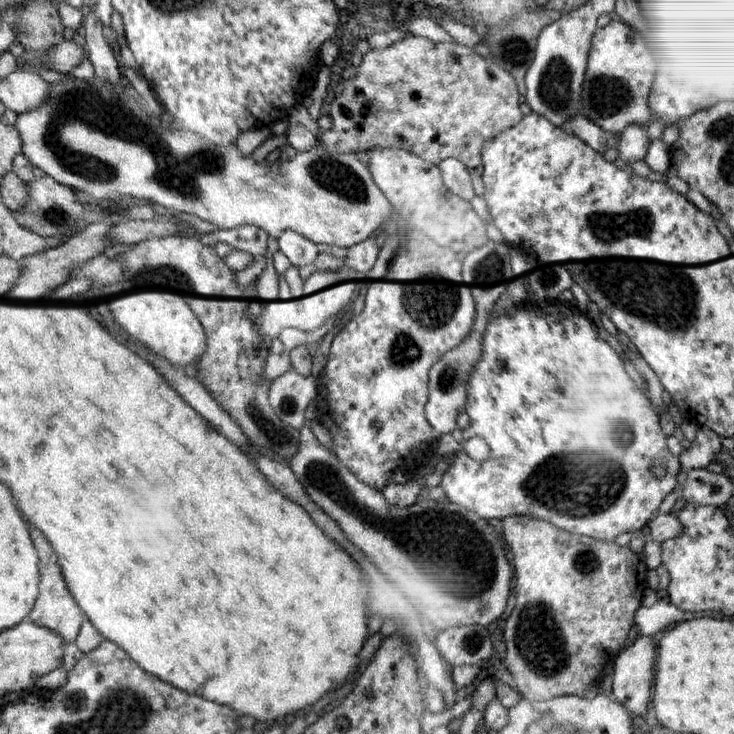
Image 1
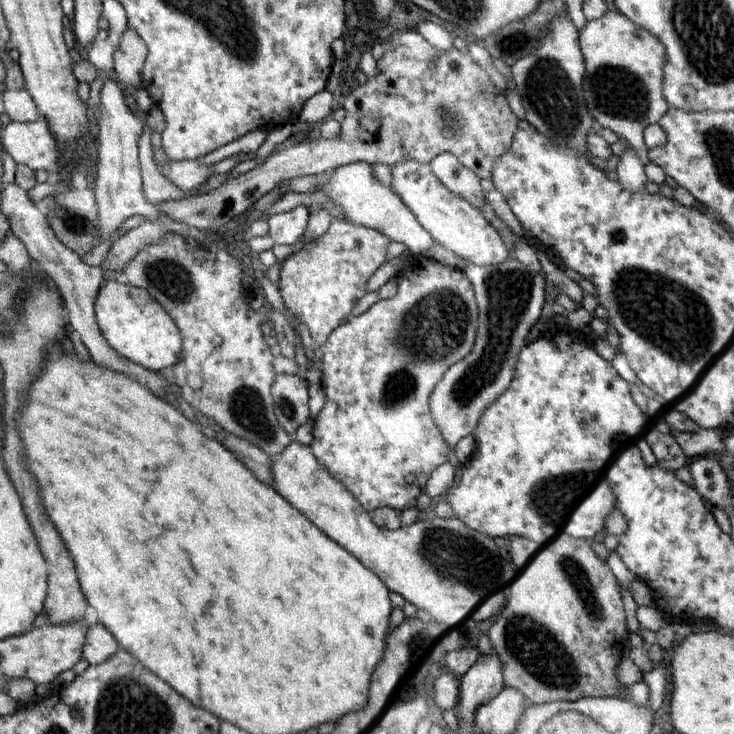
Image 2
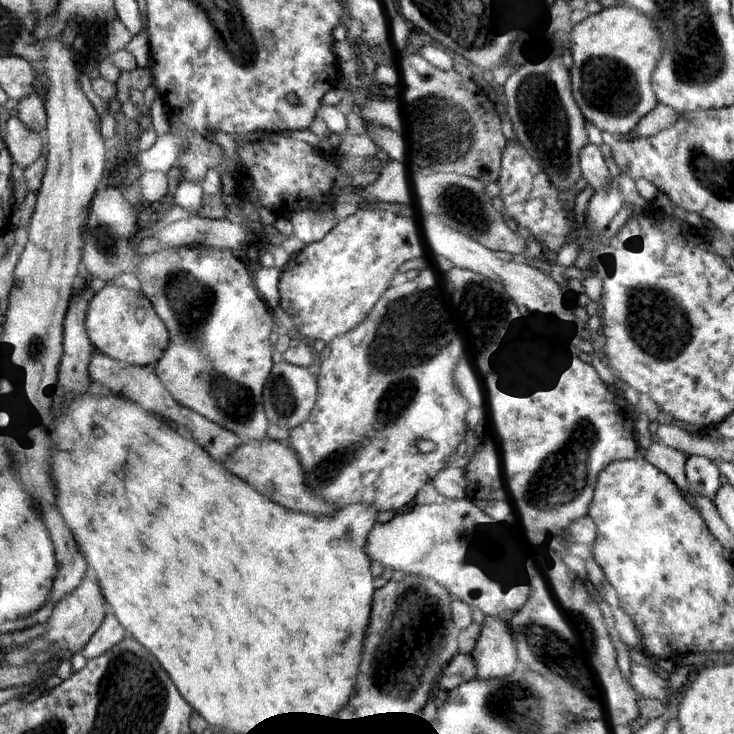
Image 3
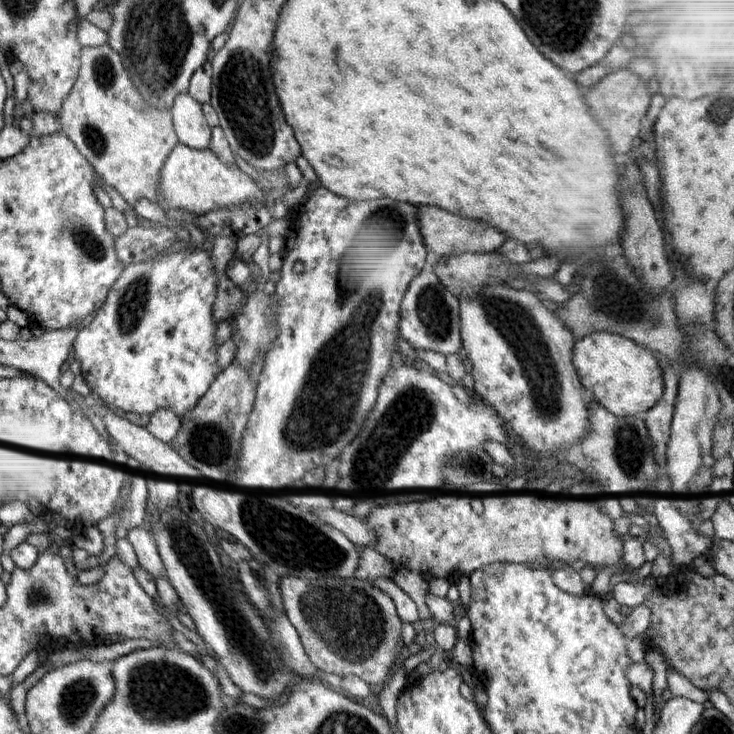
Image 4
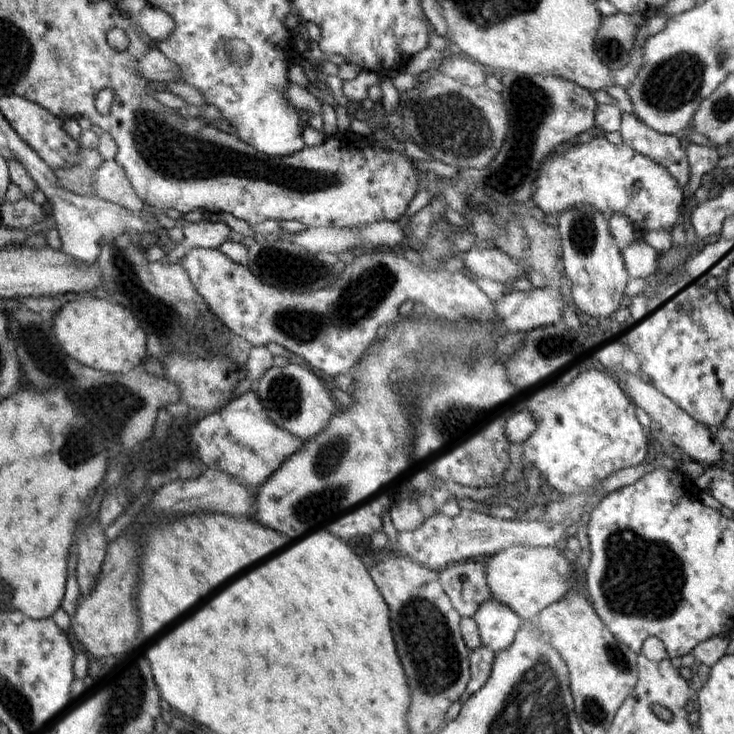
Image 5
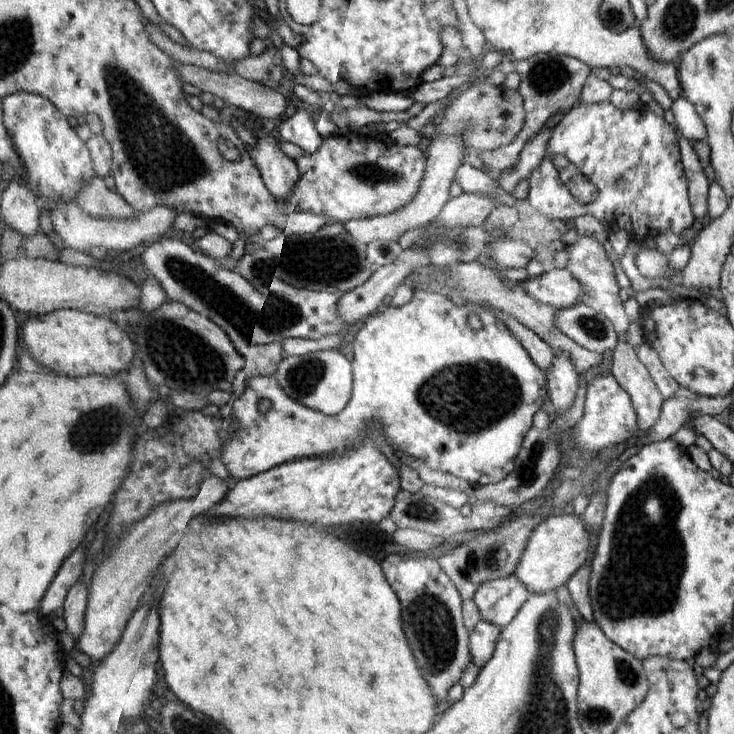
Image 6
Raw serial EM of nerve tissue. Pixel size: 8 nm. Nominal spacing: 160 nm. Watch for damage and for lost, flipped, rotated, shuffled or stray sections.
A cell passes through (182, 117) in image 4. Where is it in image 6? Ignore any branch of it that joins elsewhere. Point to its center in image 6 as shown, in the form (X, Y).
(499, 601)

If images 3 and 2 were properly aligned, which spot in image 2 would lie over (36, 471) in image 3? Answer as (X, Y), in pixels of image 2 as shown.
(46, 476)

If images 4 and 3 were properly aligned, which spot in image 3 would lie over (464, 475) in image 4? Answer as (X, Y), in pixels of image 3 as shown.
(295, 258)

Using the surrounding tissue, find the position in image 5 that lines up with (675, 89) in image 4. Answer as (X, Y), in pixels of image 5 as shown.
(34, 635)

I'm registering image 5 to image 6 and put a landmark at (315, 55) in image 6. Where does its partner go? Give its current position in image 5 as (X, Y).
(321, 42)

